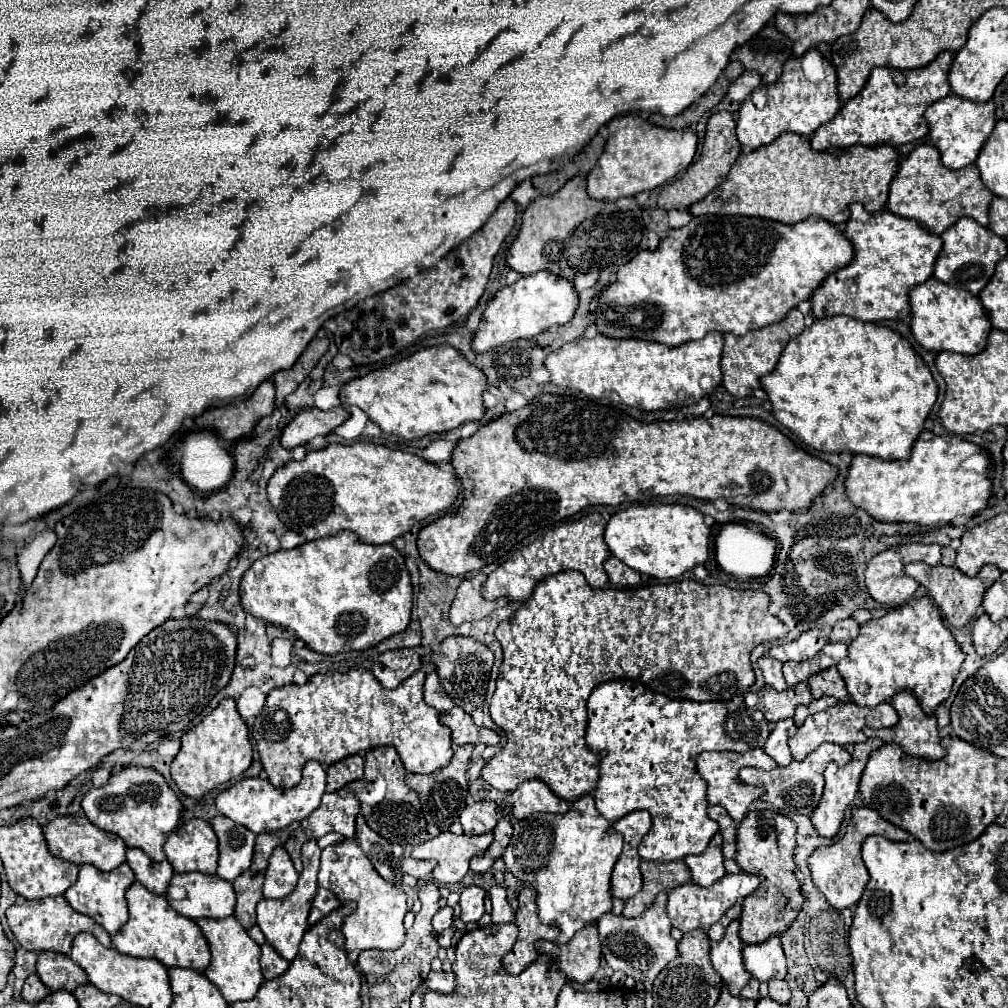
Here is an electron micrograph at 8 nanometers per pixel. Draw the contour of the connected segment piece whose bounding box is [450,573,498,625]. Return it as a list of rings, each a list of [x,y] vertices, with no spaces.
[[[478,573],[472,579],[464,579],[456,591],[456,597],[450,607],[450,623],[462,625],[466,621],[476,621],[488,617],[496,607],[498,601],[486,601],[480,595],[480,587],[486,581],[484,573]]]

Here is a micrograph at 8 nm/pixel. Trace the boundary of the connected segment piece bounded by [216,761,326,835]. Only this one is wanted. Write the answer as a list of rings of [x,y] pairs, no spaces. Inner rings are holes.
[[[308,761],[304,765],[304,775],[302,781],[290,789],[274,787],[266,779],[260,777],[246,777],[236,781],[232,787],[224,789],[216,797],[216,807],[218,813],[230,817],[232,821],[248,827],[252,833],[266,833],[266,831],[278,831],[288,827],[294,821],[306,819],[310,813],[314,813],[320,805],[320,799],[326,791],[326,771],[320,763]]]

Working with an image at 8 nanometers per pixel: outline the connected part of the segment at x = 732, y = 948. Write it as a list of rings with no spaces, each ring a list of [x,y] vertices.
[[[734,919],[726,929],[724,939],[720,943],[714,943],[712,951],[710,951],[712,965],[720,973],[720,977],[726,981],[728,991],[732,995],[738,995],[740,989],[752,977],[744,967],[744,959],[742,959],[744,943],[738,937],[738,929],[740,929],[740,923]]]

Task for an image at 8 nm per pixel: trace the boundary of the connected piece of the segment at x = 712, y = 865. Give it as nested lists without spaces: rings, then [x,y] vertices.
[[[716,833],[706,847],[704,853],[700,855],[688,855],[686,859],[688,869],[692,871],[692,881],[700,887],[712,887],[722,875],[726,875],[724,869],[724,857],[722,857],[722,835]]]

